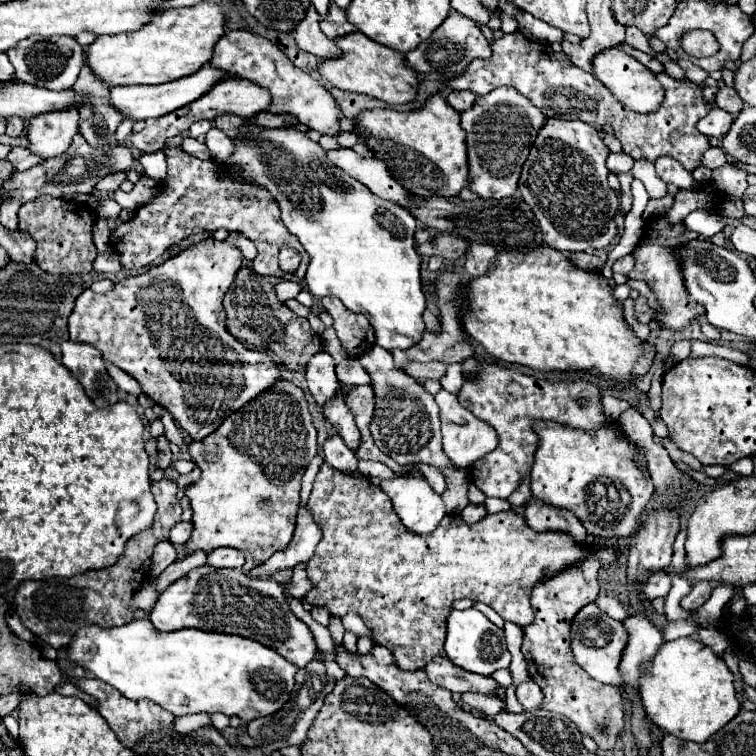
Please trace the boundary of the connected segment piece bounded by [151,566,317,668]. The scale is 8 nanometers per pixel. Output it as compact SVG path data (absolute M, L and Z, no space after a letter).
M199 566L191 570L159 594L151 612L151 622L161 632L197 628L205 632L251 638L277 650L297 668L305 668L317 652L311 630L291 612L287 598L283 596L283 586L275 580L249 578L241 570L221 570L213 566Z

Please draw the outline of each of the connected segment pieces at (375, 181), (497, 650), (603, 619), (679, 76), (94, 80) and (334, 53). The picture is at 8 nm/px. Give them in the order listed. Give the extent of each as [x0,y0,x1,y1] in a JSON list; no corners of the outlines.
[[327,148,411,208],[445,608,511,676],[571,602,641,702],[663,58,687,82],[73,64,123,154],[293,6,343,60]]

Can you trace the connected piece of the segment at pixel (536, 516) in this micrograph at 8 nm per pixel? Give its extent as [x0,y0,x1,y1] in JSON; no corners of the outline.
[525,496,587,544]

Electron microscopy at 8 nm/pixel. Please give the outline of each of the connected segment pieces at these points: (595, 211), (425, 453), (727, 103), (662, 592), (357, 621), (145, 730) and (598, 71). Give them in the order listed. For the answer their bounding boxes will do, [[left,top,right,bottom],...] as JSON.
[[519,118,619,252],[361,346,468,514],[715,86,743,116],[643,574,671,602],[343,612,371,636],[77,678,173,746],[593,48,665,114]]

